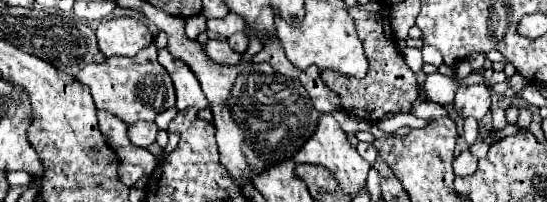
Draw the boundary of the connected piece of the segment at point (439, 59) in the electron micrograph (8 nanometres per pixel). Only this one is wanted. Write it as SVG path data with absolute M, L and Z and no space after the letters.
M423 45L423 63L431 63L435 67L439 67L443 63L443 55L433 47L433 45Z

